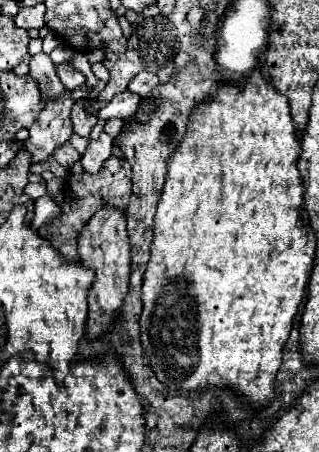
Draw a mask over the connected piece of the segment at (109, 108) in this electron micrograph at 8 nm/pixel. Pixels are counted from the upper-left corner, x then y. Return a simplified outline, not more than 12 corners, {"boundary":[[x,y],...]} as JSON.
{"boundary":[[125,92],[113,96],[97,112],[101,120],[127,118],[137,110],[141,96]]}

